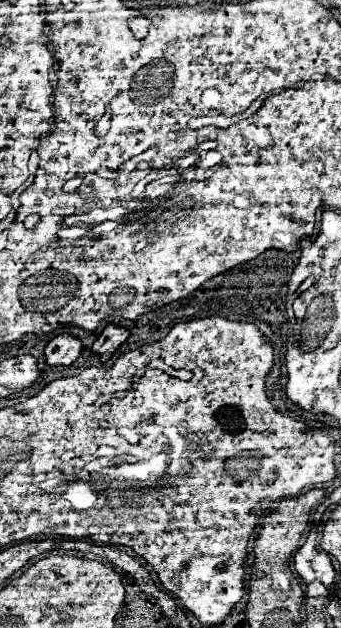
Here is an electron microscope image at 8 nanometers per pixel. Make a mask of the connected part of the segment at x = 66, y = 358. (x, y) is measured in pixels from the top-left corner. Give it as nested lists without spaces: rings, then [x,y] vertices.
[[[64,333],[64,335],[56,335],[44,349],[44,357],[48,365],[72,365],[82,351],[82,343]]]

